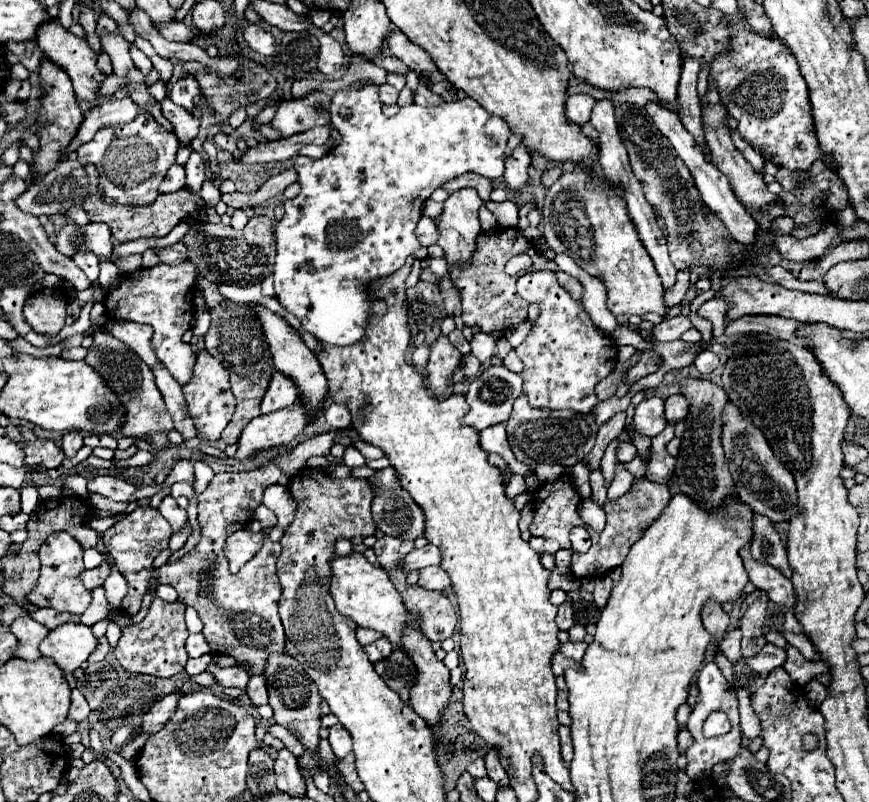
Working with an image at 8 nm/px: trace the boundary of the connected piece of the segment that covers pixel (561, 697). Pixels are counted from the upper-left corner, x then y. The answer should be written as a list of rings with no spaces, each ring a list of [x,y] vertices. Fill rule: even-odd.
[[[559,676],[557,678],[557,688],[559,688],[559,694],[557,694],[557,708],[559,710],[569,710],[569,700],[567,700],[567,684],[565,684],[565,678]]]

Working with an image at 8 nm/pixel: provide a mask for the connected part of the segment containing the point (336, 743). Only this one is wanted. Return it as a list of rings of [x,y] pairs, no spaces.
[[[335,724],[329,728],[329,742],[331,742],[331,748],[339,760],[353,750],[351,734],[341,724]]]

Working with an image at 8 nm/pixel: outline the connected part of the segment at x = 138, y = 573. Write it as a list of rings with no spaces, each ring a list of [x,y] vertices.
[[[139,506],[135,512],[131,512],[125,520],[115,522],[105,534],[103,534],[103,544],[109,550],[111,558],[115,560],[115,566],[119,566],[119,572],[127,578],[131,590],[127,592],[125,600],[121,602],[121,610],[127,614],[137,614],[141,608],[141,600],[147,592],[149,580],[153,576],[153,560],[161,550],[167,548],[171,538],[171,526],[155,508],[149,506]]]

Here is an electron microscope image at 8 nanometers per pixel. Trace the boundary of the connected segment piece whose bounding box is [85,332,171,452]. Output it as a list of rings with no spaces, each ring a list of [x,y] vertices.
[[[103,332],[93,334],[93,338],[95,342],[85,360],[97,372],[101,372],[103,380],[107,380],[107,386],[119,396],[119,402],[127,408],[127,420],[123,426],[123,434],[133,436],[133,438],[147,438],[151,440],[153,452],[159,452],[161,448],[169,444],[167,432],[171,430],[171,416],[163,404],[161,392],[155,386],[155,376],[151,368],[137,356],[137,352],[127,348],[121,340],[107,336]]]

